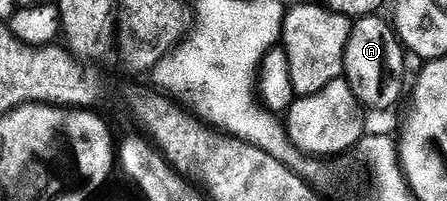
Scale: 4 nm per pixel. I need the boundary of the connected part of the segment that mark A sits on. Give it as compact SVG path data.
M383 16L361 18L352 25L349 44L345 48L343 78L362 107L371 112L387 110L398 102L403 94L403 76L407 72L403 54L405 47L399 41L399 35Z

